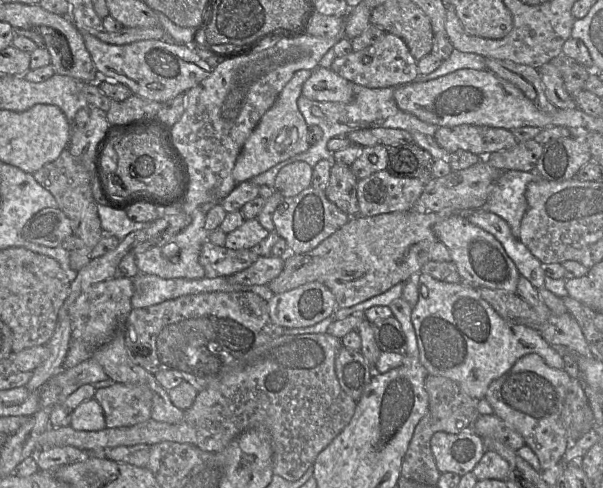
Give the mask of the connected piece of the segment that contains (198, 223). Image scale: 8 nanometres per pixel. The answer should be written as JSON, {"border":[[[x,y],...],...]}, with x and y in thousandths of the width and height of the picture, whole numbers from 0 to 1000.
{"border":[[[332,424],[327,426],[318,439],[315,459],[282,490],[282,508],[274,514],[274,506],[255,504],[224,523],[231,557],[260,564],[272,572],[330,572],[340,568],[338,549],[330,539],[333,506],[340,496],[347,494],[347,477],[350,475],[340,469],[340,447],[342,439],[337,436]]]}

